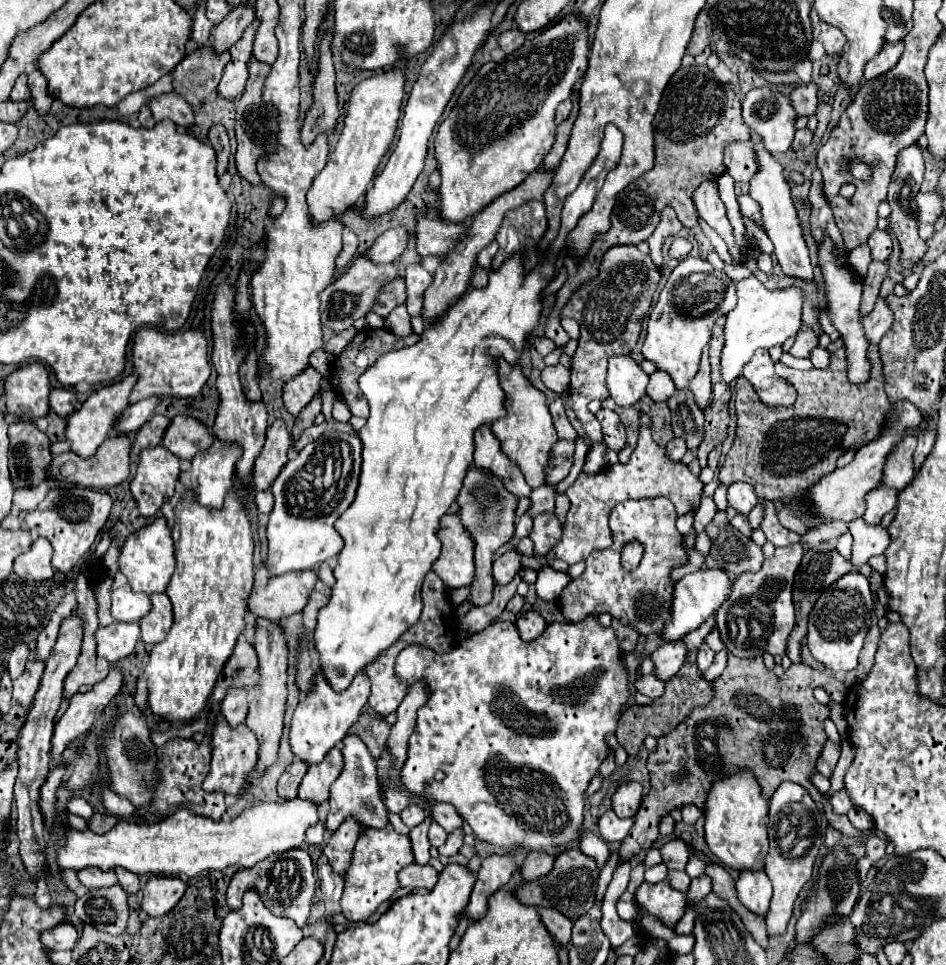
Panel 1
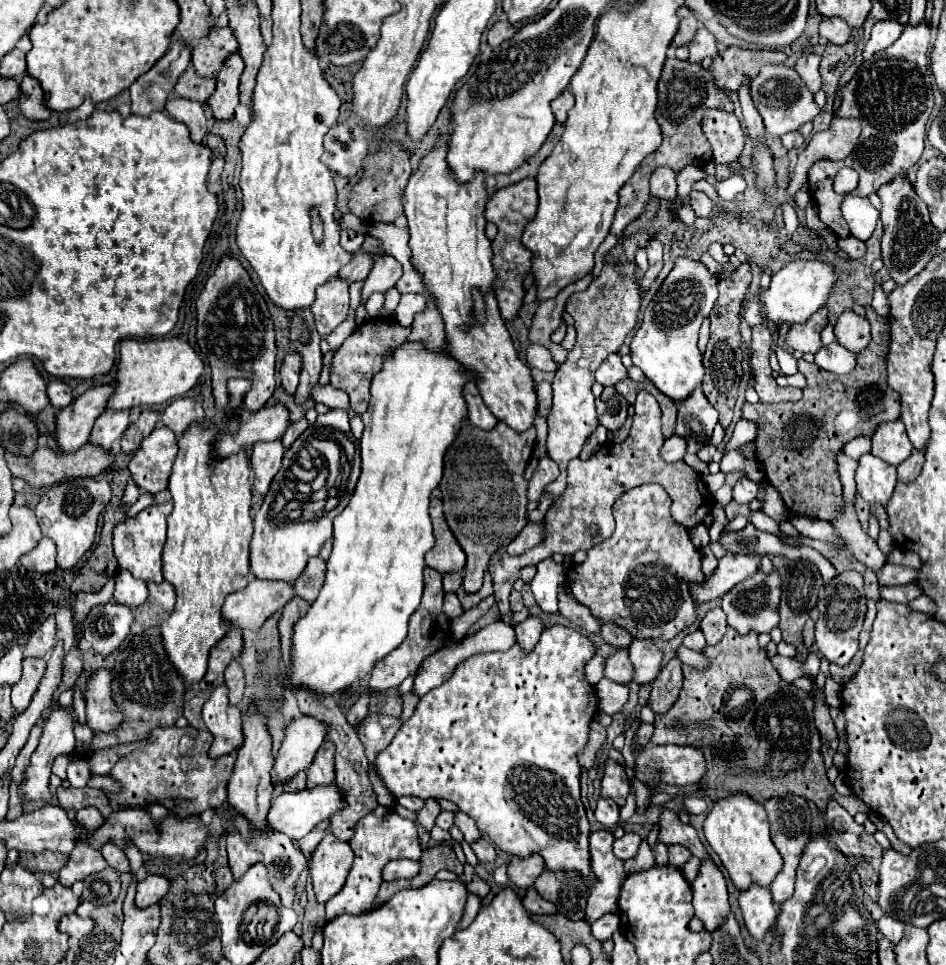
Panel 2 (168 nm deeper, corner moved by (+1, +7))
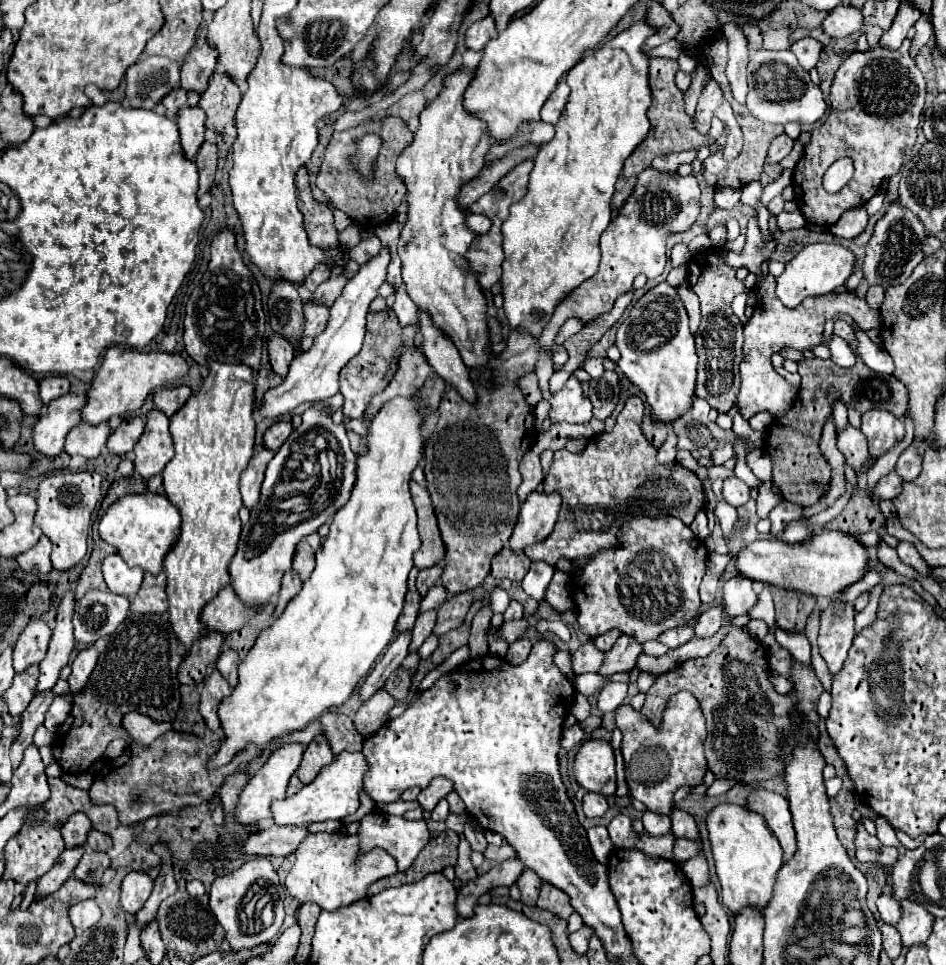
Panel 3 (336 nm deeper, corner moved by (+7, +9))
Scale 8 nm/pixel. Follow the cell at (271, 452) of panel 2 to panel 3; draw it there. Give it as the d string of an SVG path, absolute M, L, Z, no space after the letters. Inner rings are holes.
M262 448L254 454L254 458L250 460L248 468L242 472L240 478L240 492L242 492L242 500L244 504L252 510L254 504L258 502L260 496L260 486L264 480L264 470L268 466L268 462L274 458L274 452L270 452L268 448Z

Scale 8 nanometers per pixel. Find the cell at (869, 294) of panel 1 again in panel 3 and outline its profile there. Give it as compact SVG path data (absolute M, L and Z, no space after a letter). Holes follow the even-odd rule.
M856 356L856 364L852 368L838 368L832 360L804 358L798 362L798 374L802 376L798 400L794 402L792 410L788 410L788 414L772 420L766 430L762 450L772 458L772 482L782 492L784 500L808 508L818 502L822 488L826 482L830 482L830 466L822 458L818 442L822 428L834 410L834 404L842 400L846 408L856 408L860 414L876 408L888 410L900 418L906 414L908 394L902 382L894 380L894 376L870 370L860 356Z

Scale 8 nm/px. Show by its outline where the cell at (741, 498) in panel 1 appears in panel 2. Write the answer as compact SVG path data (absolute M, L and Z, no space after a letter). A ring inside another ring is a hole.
M740 478L732 490L732 498L738 504L750 504L758 494L758 484L748 480L748 478Z

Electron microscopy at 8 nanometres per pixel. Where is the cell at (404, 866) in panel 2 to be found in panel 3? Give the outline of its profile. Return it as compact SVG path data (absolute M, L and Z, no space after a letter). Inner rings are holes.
M344 830L332 834L308 834L294 854L294 866L286 876L288 892L300 902L314 902L322 910L338 910L366 896L366 888L386 876L398 872L394 856L384 850L372 850L360 856L356 834L350 836Z

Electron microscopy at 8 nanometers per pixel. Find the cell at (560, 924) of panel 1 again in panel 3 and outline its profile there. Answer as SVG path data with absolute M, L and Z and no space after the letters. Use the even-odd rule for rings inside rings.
M528 868L522 872L522 876L518 878L518 888L520 888L520 892L522 892L522 902L526 904L526 906L534 906L536 904L536 900L538 900L538 892L540 892L540 884L542 884L542 880L536 876L536 872L530 872Z

